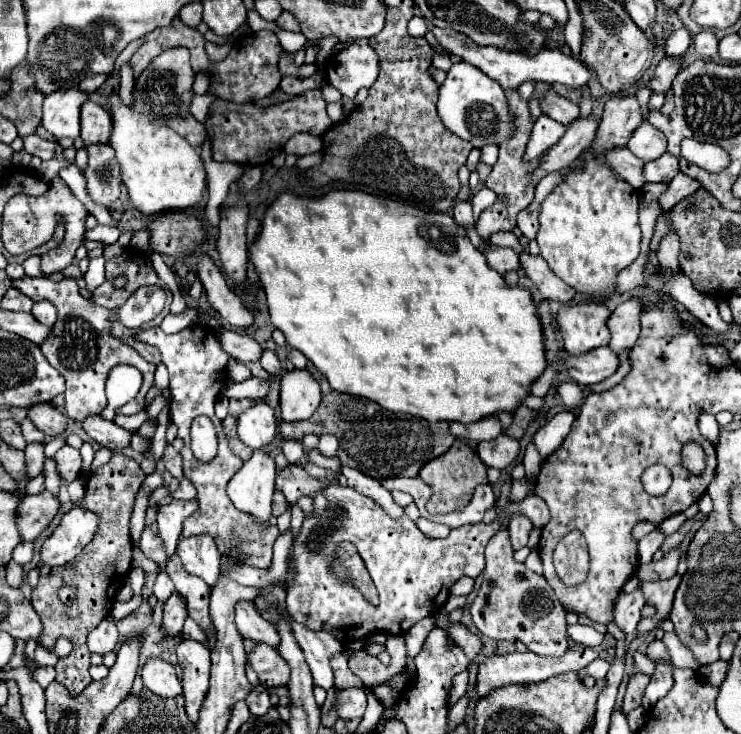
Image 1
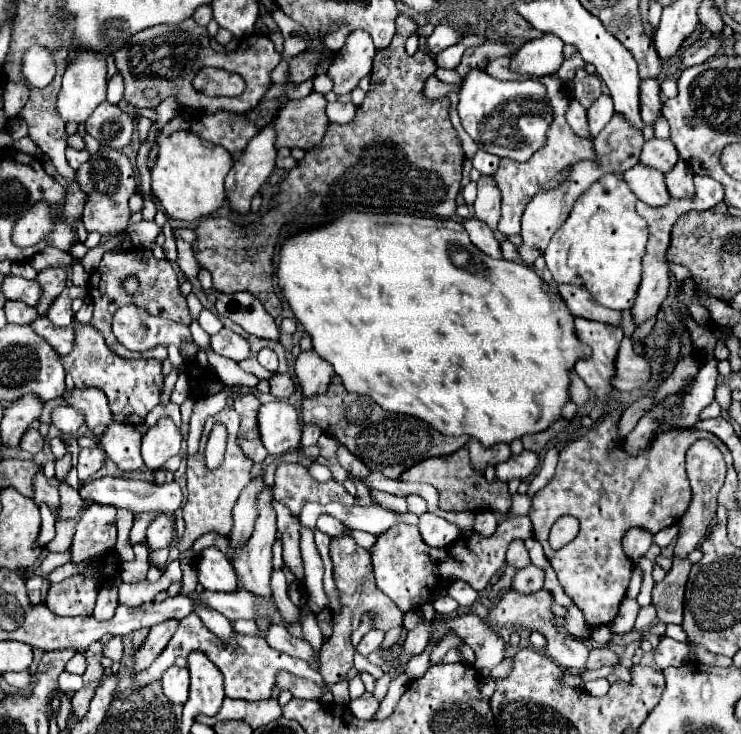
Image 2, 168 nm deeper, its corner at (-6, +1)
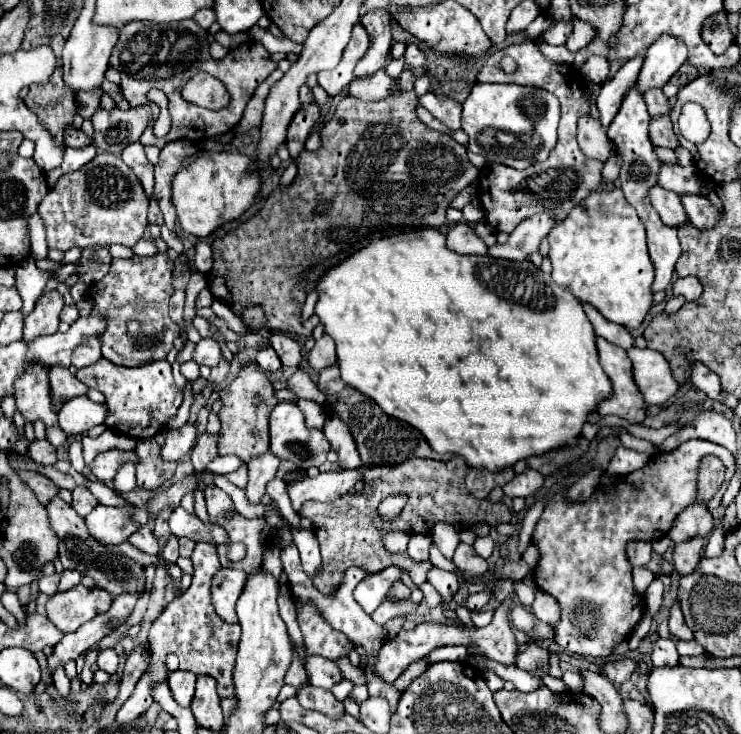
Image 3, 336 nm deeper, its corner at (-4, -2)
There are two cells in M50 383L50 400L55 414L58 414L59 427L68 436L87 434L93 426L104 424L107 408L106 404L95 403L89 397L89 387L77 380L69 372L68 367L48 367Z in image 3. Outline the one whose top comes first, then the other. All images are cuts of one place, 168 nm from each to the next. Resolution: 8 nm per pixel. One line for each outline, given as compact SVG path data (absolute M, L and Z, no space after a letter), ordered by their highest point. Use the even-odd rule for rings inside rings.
M48 367L50 383L50 400L55 414L59 414L61 407L67 400L76 397L86 397L89 387L77 380L69 372L68 367Z
M76 397L61 407L59 427L68 436L87 434L93 426L104 424L106 413L106 404L95 403L89 397Z

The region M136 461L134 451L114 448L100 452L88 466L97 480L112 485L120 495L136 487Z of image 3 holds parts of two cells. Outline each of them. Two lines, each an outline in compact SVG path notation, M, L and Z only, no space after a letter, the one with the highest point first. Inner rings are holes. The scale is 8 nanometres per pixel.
M114 448L100 452L88 466L97 480L110 484L115 478L120 465L125 463L125 461L136 463L135 452Z
M125 461L125 463L120 465L115 478L110 483L116 490L117 495L133 490L136 484L136 464L131 461Z

